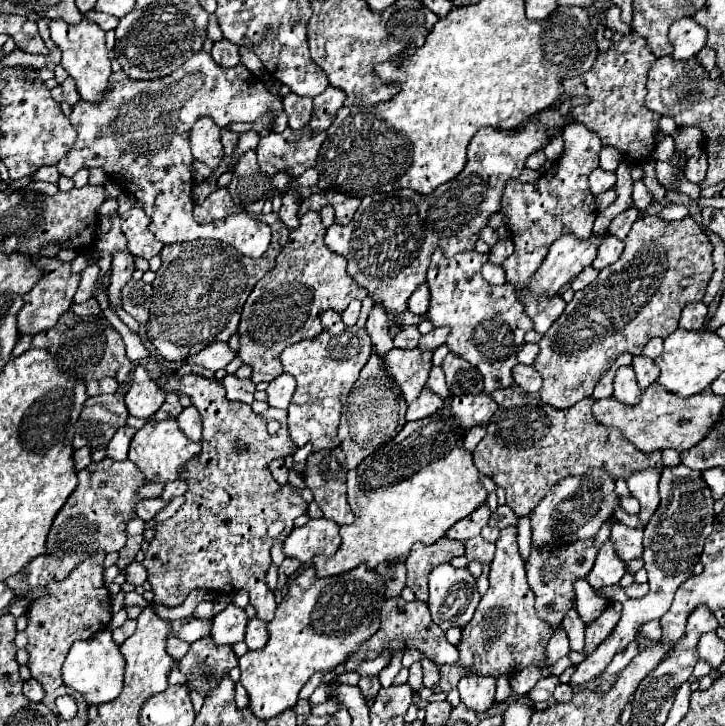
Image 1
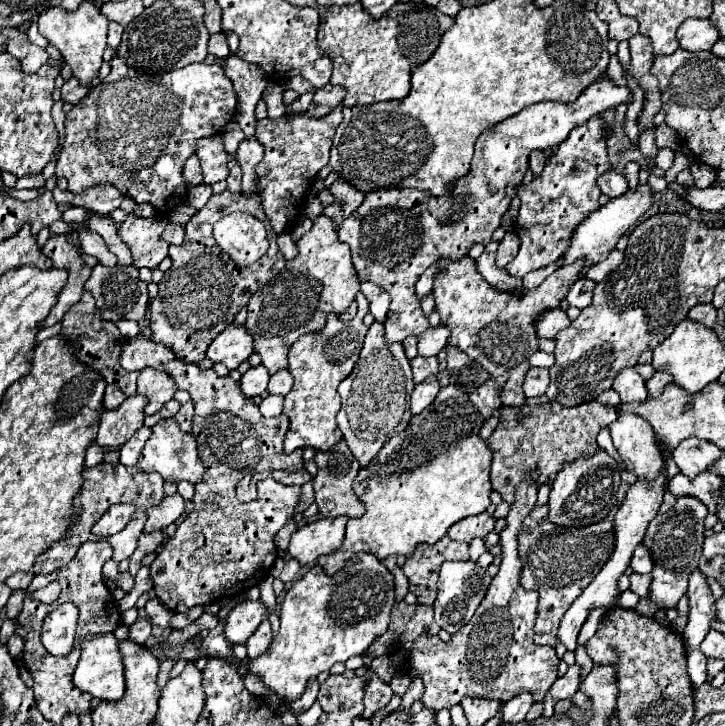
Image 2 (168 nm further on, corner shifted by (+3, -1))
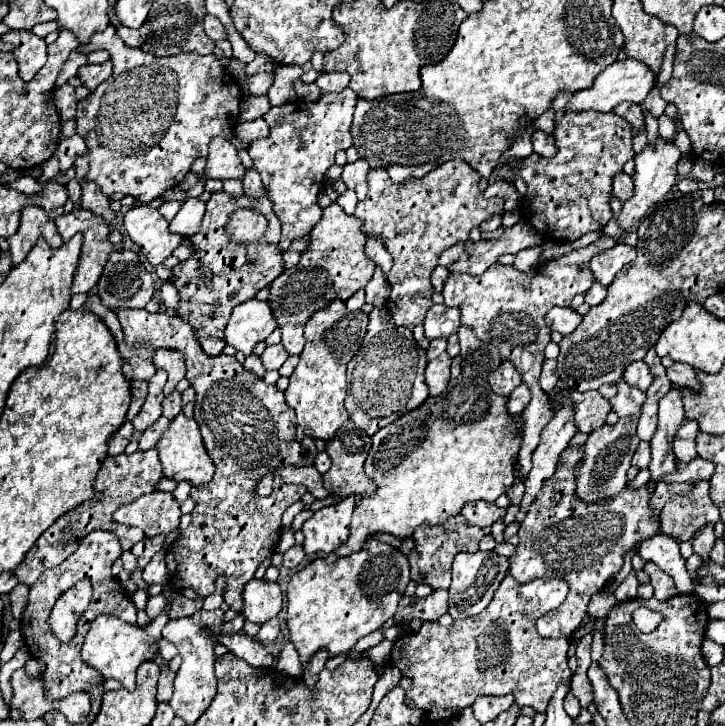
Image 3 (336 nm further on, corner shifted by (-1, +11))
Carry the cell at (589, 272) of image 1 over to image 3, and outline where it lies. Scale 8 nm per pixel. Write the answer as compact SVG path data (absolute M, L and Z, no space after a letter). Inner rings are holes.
M594 282L594 286L586 292L586 304L588 304L588 306L600 304L604 298L606 298L606 290L600 288L600 284L596 284L596 282Z

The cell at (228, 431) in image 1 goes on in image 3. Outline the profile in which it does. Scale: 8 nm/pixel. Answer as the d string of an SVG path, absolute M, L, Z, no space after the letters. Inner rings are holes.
M116 308L114 312L124 328L128 344L148 342L154 348L164 346L184 352L188 368L186 380L196 390L194 418L216 466L212 484L190 490L196 508L192 510L192 524L180 534L176 548L168 556L170 588L186 598L206 598L216 590L218 576L224 576L224 598L231 609L240 613L246 582L254 578L260 562L276 550L284 511L308 492L306 486L284 484L281 477L273 473L272 494L268 497L256 494L256 484L268 470L266 438L296 436L294 412L276 384L266 384L264 378L246 370L234 356L204 354L194 328L178 316L166 312L152 314L136 308Z

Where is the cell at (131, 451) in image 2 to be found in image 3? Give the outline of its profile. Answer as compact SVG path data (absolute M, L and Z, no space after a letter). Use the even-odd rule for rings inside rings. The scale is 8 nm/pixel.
M160 416L160 420L156 424L152 424L148 430L142 432L142 436L138 440L140 442L140 450L154 448L156 442L162 438L162 434L168 430L168 426L170 426L170 420L166 416Z

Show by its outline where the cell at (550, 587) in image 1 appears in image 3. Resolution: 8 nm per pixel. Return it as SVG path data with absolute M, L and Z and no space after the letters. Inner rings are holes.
M584 444L566 448L560 454L554 476L538 492L520 524L520 542L510 560L510 576L518 584L528 584L536 578L562 578L568 582L570 592L566 600L552 612L538 618L536 628L540 636L570 638L588 614L588 602L596 592L602 592L608 582L622 570L624 556L642 540L660 534L660 520L652 516L650 486L624 488L616 496L586 504L576 496L574 470L584 460Z

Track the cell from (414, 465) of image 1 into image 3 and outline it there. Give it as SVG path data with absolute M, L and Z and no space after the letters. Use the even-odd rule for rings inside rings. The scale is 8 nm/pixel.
M454 378L450 380L448 388L444 394L440 396L430 396L426 398L426 402L422 406L418 406L416 410L412 412L406 412L402 414L398 420L394 420L390 426L378 430L374 436L372 436L372 450L368 454L368 460L366 460L366 474L378 484L378 490L376 494L368 496L368 498L362 498L362 502L356 506L354 510L354 516L352 516L352 528L350 528L350 538L348 542L338 550L334 552L334 556L348 556L350 552L356 552L362 548L362 544L366 542L366 538L374 532L388 532L392 536L398 536L398 538L406 538L406 536L412 536L412 532L420 526L420 524L442 524L444 520L456 516L464 504L468 502L474 502L474 500L484 500L484 502L494 502L500 494L504 494L512 484L514 484L514 464L516 464L516 458L518 458L518 450L520 450L520 440L522 440L522 422L516 420L514 416L510 416L508 408L508 396L498 396L492 392L488 380L484 378Z

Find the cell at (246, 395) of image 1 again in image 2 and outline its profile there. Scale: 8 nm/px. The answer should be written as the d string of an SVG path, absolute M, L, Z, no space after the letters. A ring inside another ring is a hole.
M264 366L250 368L246 374L242 374L240 390L242 390L244 396L248 396L248 398L260 396L260 394L266 390L268 380L270 380L270 374L268 374L268 370L266 370Z

